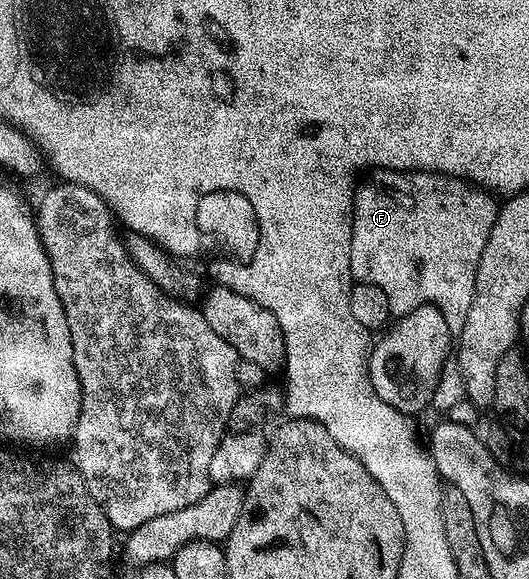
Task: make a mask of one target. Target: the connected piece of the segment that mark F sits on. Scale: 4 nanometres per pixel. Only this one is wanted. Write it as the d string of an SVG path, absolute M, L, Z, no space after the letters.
M375 169L367 177L370 178L354 190L354 208L350 214L351 278L380 287L388 295L391 314L401 315L422 305L435 305L444 315L451 334L461 333L464 319L468 319L468 307L472 307L480 255L484 255L492 223L498 218L499 202L485 189L442 173Z

